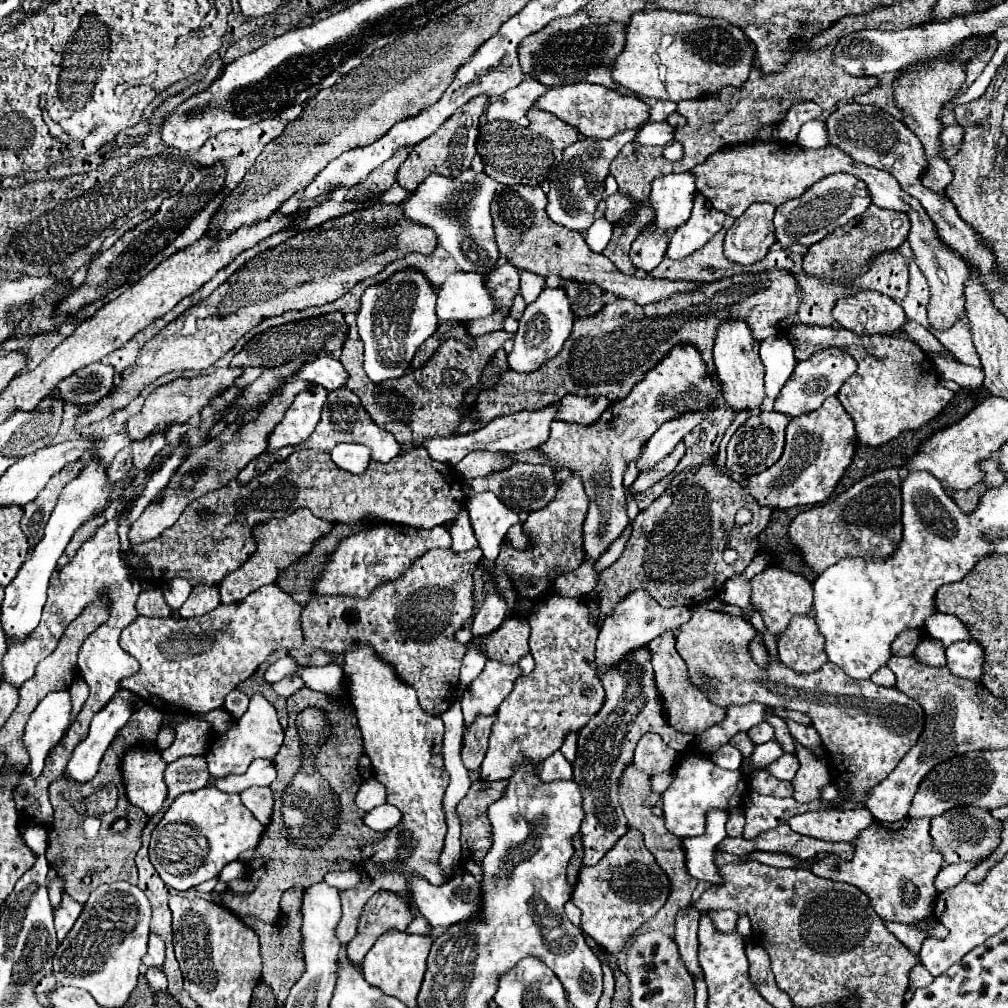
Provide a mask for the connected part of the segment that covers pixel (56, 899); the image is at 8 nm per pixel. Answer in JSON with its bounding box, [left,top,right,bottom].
[48,875,64,909]

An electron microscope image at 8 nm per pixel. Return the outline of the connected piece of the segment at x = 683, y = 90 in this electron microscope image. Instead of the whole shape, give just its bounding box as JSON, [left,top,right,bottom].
[609,9,755,103]

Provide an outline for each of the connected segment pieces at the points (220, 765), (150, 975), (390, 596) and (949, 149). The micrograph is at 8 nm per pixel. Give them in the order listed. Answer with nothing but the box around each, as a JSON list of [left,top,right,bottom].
[[207,693,283,777],[145,969,167,991],[289,547,483,713],[941,123,963,159]]

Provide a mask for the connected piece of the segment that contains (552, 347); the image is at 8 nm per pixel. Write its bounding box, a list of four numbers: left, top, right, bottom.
[509,287,575,371]

